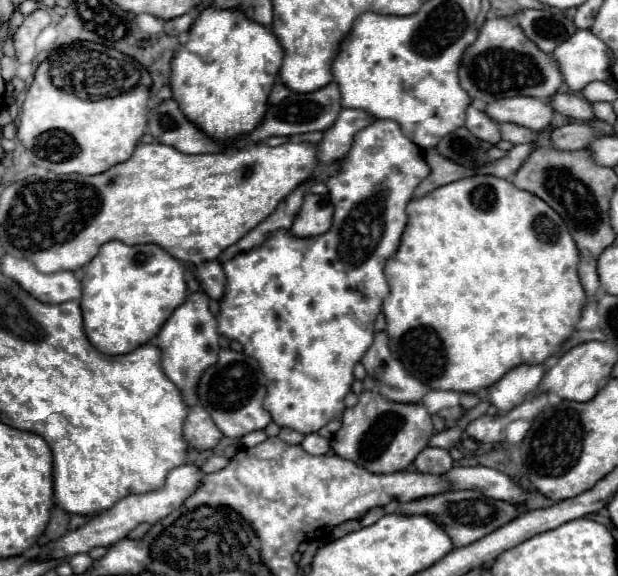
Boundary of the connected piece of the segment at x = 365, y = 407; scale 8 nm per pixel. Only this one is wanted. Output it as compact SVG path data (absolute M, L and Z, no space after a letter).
M363 392L353 408L343 412L343 426L331 440L337 456L355 462L375 474L393 474L405 470L427 446L433 434L431 416L423 404L389 402L377 392Z

